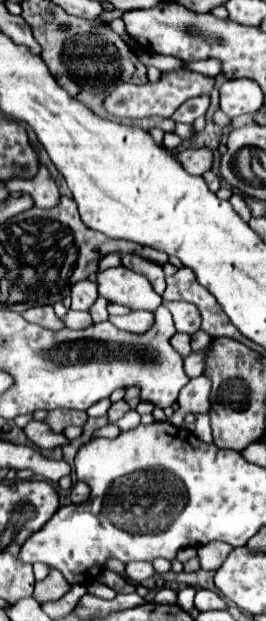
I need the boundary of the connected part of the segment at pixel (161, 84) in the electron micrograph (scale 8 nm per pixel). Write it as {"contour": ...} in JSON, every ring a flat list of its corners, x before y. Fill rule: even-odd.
{"contour":[[174,69,174,71,166,71,160,75,160,79,156,83,148,81,146,85,134,85,134,83,122,83,118,85,106,99,104,99,104,109,116,117,128,117,128,119,142,119,142,117,160,117,170,118,170,115,188,99,202,95,202,93,210,93,214,85,214,79,202,75,202,73,192,73,186,69],[166,113,166,115,162,115]]}

